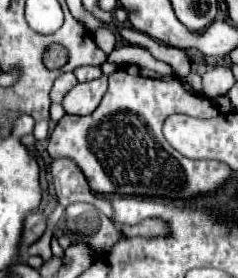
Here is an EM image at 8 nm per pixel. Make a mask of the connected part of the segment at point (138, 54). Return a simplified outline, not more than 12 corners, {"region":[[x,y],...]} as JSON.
{"region":[[132,44],[114,48],[108,62],[118,66],[136,64],[158,74],[172,68],[156,60],[148,50]]}

